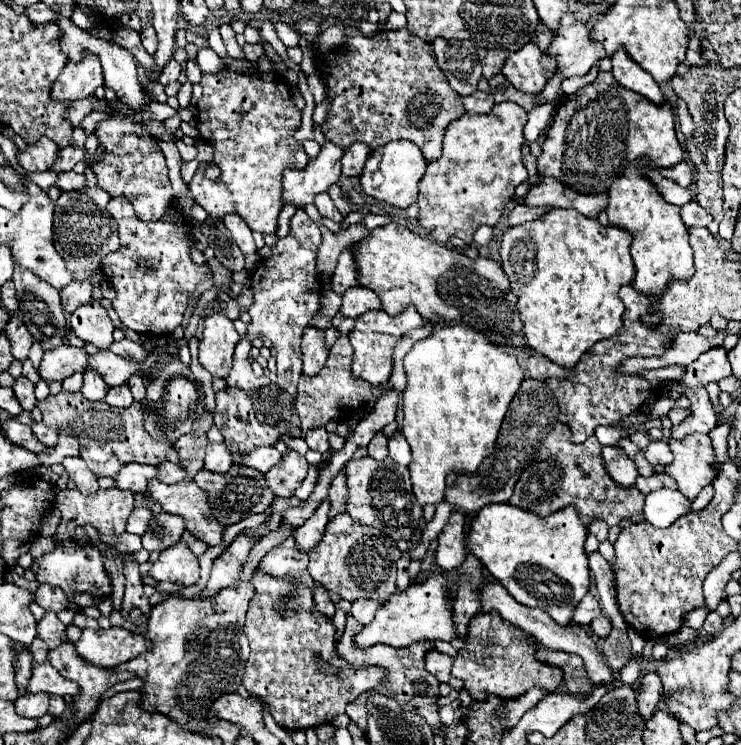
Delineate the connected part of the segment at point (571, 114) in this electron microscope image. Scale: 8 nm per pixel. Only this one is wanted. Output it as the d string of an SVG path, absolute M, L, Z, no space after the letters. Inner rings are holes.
M592 82L558 106L552 126L548 128L548 138L542 144L538 172L560 180L580 194L604 194L610 182L602 182L602 178L622 176L632 160L648 158L650 166L670 168L682 162L682 156L684 150L674 130L674 116L668 100L654 104L620 84L604 86Z

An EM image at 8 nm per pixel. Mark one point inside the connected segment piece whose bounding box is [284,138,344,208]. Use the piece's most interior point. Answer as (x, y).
(300, 186)

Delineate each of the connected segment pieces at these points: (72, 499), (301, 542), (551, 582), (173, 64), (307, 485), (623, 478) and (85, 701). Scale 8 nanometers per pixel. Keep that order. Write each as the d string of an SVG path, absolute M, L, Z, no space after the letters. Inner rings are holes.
M66 488L56 496L54 506L62 512L62 522L54 536L57 543L70 540L74 536L74 529L84 524L92 524L104 536L120 536L126 532L126 520L134 510L134 492L108 488L108 490L98 490L94 496L82 496L78 490Z
M324 498L318 504L318 508L314 510L314 514L308 520L304 520L304 524L298 530L294 530L294 538L296 538L296 544L300 550L308 552L310 548L314 548L320 542L324 528L328 524L328 512L330 512L330 502L328 502L328 498Z
M504 502L488 504L474 516L468 548L516 602L548 612L558 624L570 624L574 608L590 586L590 568L584 550L586 536L588 526L580 522L572 506L556 510L550 516L538 516Z
M172 58L172 60L164 66L164 70L162 70L162 74L160 74L160 82L162 82L162 84L170 84L170 82L178 80L178 76L180 76L180 64Z
M310 466L306 478L303 480L300 487L295 491L294 495L301 501L306 500L314 489L317 476L317 469L314 466Z
M604 446L602 458L604 458L604 466L608 468L608 472L616 480L616 484L634 486L634 482L638 478L638 470L636 470L634 460L628 460L628 456L616 446Z
M64 642L62 646L50 650L50 664L52 664L64 678L76 682L76 684L82 688L80 694L74 696L74 710L70 710L70 712L66 712L66 714L62 716L62 720L66 720L68 724L80 724L80 722L84 722L90 714L94 714L94 710L96 710L96 706L98 706L100 696L102 696L104 690L108 690L108 688L110 688L112 684L116 684L116 682L124 682L124 680L130 680L130 678L132 678L132 672L126 672L126 670L120 670L120 672L118 672L116 668L102 668L102 666L90 664L88 660L84 660L80 654L74 652L74 646L72 646L70 642Z

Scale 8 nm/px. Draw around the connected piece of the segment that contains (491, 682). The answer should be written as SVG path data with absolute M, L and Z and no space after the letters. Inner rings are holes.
M496 610L478 612L470 620L464 648L454 658L452 674L464 680L464 688L468 688L476 700L484 700L486 694L496 694L500 698L516 698L534 686L554 692L562 684L560 668L552 668L536 660L536 640L528 632L502 620Z

